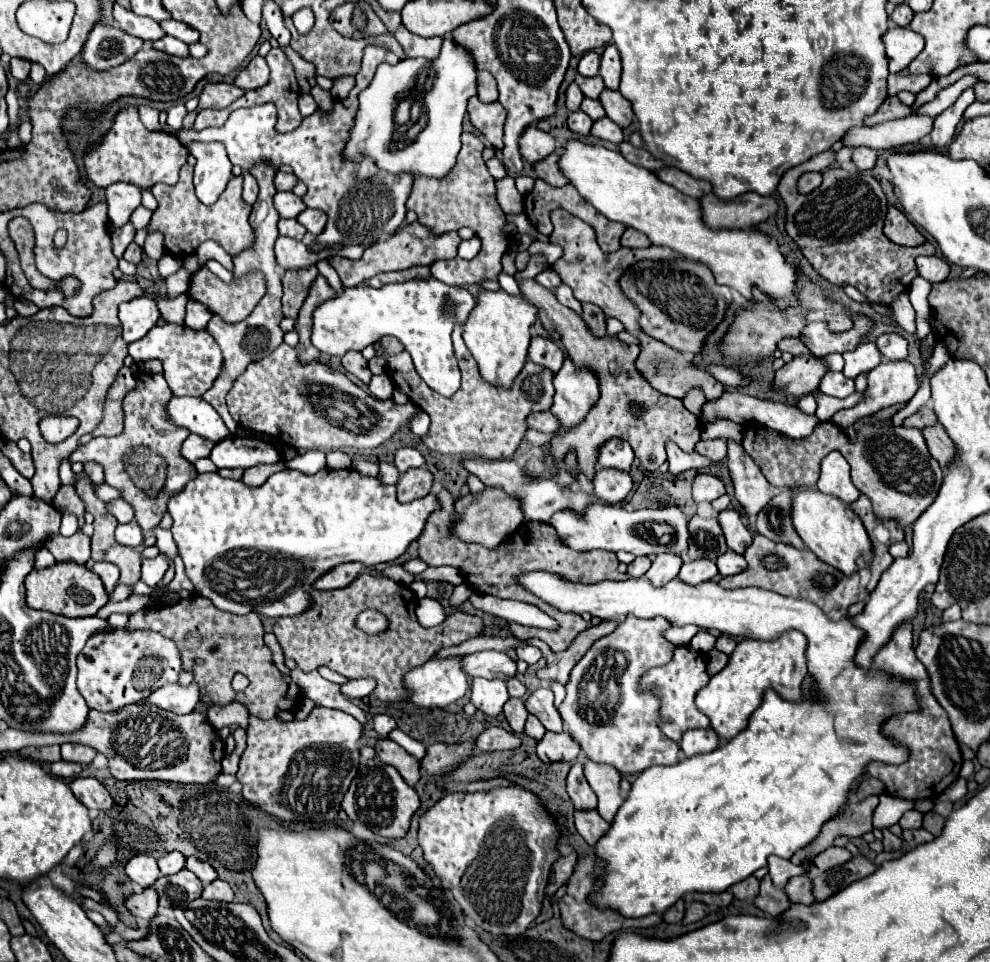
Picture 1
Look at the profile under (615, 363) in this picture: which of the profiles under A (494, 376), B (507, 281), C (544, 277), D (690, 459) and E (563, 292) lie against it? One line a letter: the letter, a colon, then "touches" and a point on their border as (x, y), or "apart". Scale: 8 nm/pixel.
A: touches (533, 305)
B: touches (519, 288)
C: touches (543, 285)
D: touches (678, 446)
E: touches (564, 305)

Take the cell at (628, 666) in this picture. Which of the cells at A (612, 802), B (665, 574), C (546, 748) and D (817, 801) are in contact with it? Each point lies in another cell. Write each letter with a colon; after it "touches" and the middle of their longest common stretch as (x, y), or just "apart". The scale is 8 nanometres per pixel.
A: touches (603, 763)
B: apart
C: touches (574, 740)
D: touches (648, 618)

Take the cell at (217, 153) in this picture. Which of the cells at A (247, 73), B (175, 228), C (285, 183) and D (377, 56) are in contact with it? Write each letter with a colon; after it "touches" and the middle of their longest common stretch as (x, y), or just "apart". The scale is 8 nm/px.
A: apart
B: touches (197, 196)
C: apart
D: touches (215, 141)

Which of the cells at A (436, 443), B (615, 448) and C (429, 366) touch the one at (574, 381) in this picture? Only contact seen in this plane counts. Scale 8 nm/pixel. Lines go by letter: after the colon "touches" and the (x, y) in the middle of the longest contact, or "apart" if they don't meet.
A: touches (554, 392)
B: apart
C: apart

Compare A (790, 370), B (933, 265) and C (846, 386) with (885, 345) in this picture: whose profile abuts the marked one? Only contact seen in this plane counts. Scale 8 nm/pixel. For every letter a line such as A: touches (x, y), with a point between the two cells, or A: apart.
A: apart
B: apart
C: apart

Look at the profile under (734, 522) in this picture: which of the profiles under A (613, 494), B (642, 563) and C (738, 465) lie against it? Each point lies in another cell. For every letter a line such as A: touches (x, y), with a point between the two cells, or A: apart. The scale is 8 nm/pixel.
A: apart
B: apart
C: touches (746, 524)

